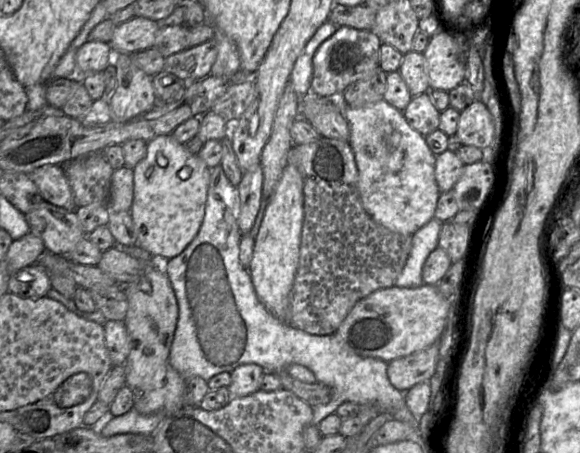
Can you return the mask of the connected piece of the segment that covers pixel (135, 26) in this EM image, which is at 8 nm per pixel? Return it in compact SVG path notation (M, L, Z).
M146 17L134 18L116 26L109 44L114 52L136 53L154 46L160 23Z

